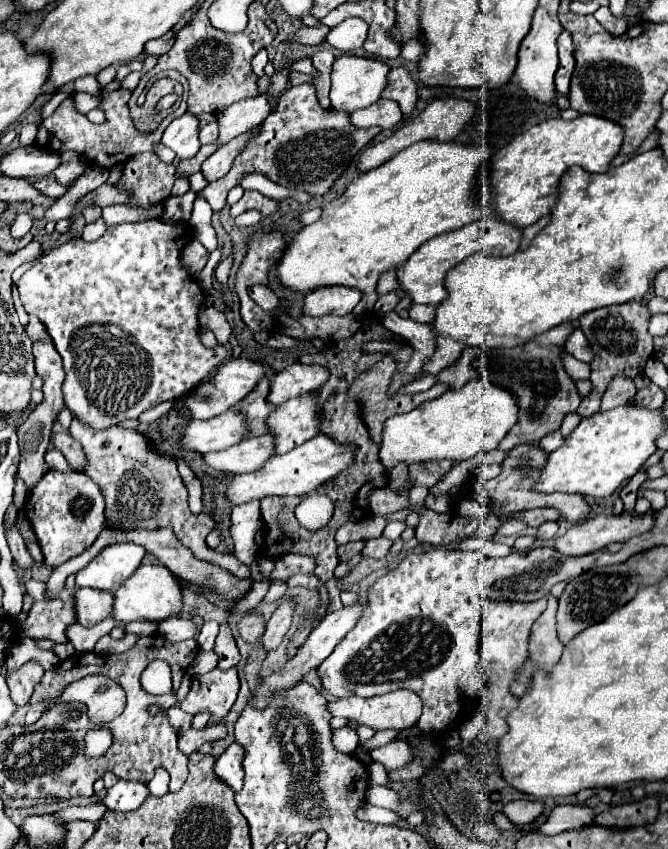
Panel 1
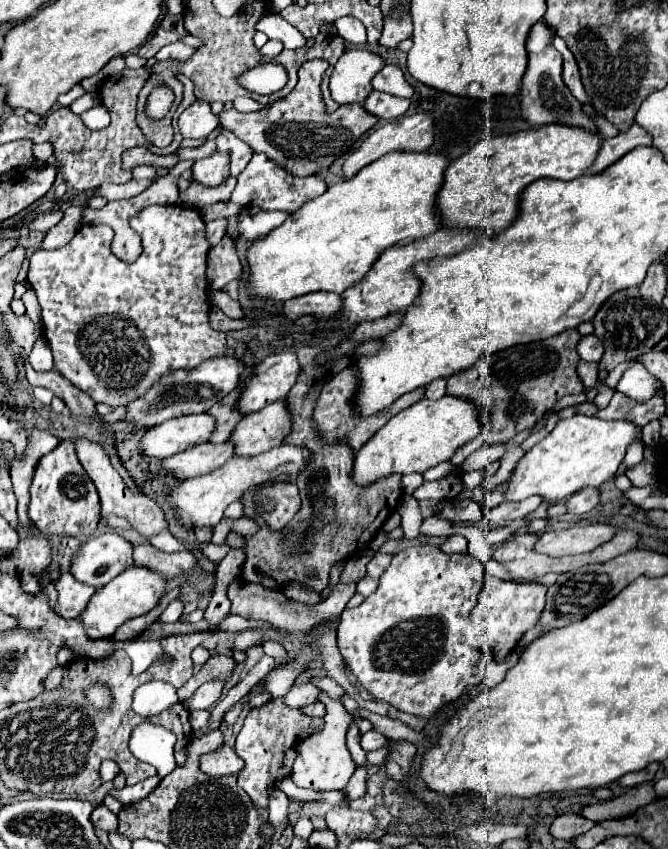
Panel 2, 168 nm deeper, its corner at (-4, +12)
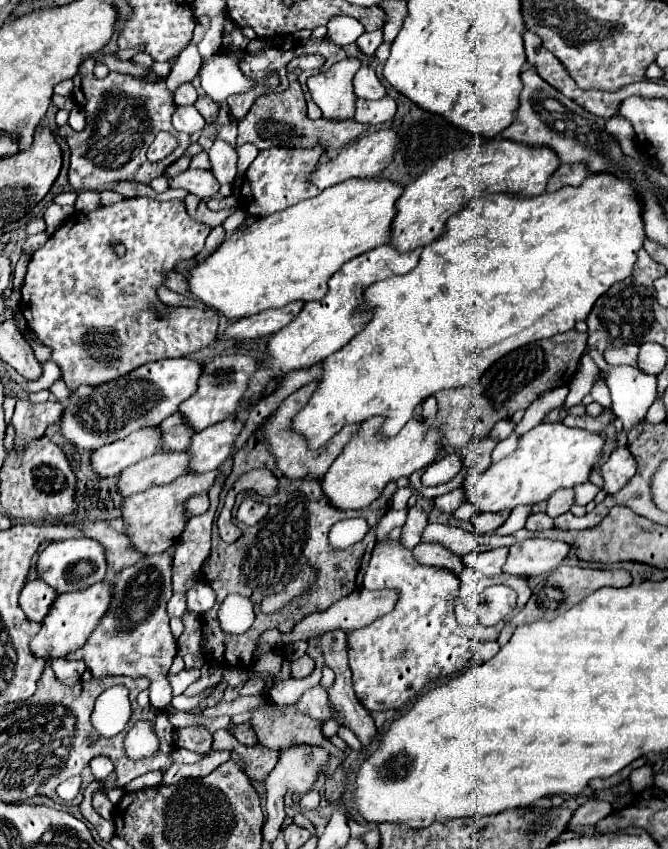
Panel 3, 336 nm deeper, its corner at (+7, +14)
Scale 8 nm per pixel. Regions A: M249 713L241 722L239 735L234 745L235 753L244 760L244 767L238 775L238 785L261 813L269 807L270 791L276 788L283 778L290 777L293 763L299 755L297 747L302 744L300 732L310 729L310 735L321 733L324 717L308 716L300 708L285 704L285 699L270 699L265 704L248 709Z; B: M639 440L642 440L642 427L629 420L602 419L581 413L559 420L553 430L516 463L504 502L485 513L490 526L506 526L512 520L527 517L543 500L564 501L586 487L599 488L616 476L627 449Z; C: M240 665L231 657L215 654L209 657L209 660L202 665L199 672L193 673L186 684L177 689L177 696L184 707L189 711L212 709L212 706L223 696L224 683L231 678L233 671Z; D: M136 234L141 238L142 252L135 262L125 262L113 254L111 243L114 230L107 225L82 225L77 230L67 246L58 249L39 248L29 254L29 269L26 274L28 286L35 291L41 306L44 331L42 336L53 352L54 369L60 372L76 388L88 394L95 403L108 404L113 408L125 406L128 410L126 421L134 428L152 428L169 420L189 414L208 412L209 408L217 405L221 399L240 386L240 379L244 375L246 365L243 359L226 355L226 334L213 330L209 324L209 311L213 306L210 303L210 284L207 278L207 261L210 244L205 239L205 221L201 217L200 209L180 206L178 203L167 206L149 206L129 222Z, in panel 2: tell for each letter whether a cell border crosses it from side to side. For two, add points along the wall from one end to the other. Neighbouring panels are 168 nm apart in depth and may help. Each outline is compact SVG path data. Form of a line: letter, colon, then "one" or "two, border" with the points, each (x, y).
A: one
B: two, border (544, 499), (540, 495), (534, 494), (520, 500), (505, 500)
C: two, border (223, 683), (220, 680), (207, 680), (183, 702)
D: two, border (225, 354), (210, 357), (191, 369), (177, 369), (164, 375), (143, 394), (125, 406)

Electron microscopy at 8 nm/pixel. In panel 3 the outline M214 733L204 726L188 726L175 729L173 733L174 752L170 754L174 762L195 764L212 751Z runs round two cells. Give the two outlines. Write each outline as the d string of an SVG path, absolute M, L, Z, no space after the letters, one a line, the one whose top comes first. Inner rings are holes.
M188 726L187 728L175 729L173 733L173 747L209 754L213 750L213 736L213 731L204 726Z
M174 748L174 752L170 754L174 762L180 762L182 764L195 764L195 762L199 762L204 757L208 756L208 753L201 754L198 752L192 752L190 750L186 750L185 748Z

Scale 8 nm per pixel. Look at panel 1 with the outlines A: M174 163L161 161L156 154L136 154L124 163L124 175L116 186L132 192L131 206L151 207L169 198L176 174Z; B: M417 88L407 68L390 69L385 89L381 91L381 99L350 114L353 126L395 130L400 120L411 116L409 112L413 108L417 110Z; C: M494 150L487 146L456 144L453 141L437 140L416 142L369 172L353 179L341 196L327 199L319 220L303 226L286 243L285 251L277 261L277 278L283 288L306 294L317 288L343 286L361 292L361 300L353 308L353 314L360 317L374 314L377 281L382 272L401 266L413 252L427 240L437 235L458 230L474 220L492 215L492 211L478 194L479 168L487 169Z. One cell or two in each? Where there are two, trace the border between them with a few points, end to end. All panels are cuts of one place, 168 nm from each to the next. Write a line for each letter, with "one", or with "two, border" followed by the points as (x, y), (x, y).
A: one
B: two, border (381, 98), (392, 99), (406, 116)
C: one

